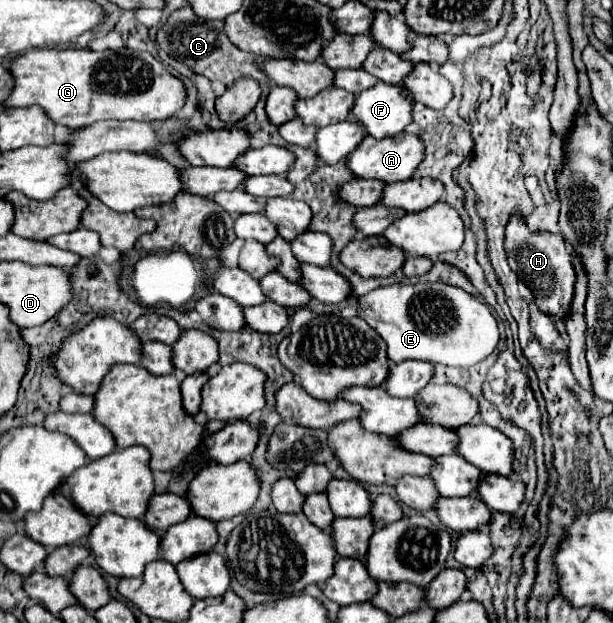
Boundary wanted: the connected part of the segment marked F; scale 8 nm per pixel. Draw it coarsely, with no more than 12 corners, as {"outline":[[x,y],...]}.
{"outline":[[397,84],[363,90],[351,116],[375,140],[411,122],[411,100]]}

